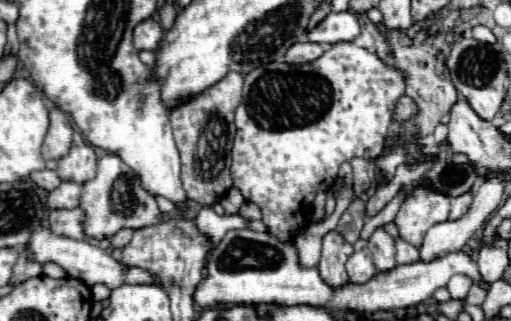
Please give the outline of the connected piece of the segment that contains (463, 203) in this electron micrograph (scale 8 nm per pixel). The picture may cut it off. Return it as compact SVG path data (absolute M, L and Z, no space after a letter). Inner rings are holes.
M466 193L466 195L462 195L462 197L456 197L454 201L452 201L452 209L450 209L450 221L456 221L456 219L460 219L460 217L464 217L466 215L466 211L470 209L470 203L472 203L472 193Z

